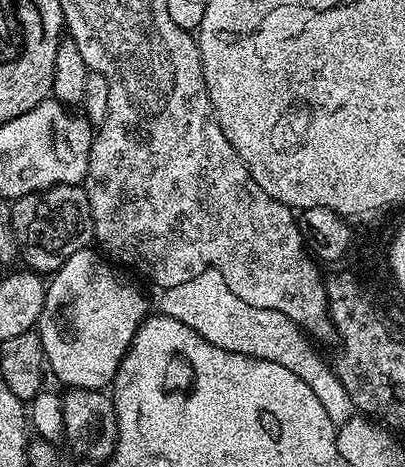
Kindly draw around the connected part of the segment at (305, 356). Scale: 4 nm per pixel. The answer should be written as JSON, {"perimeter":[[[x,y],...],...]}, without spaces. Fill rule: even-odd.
{"perimeter":[[[208,268],[203,274],[195,274],[191,282],[182,282],[180,286],[164,289],[161,295],[160,315],[170,316],[195,330],[207,342],[216,348],[222,348],[235,354],[250,356],[256,360],[279,362],[279,366],[287,366],[291,374],[299,374],[311,390],[323,402],[327,410],[327,418],[334,422],[349,420],[355,414],[355,409],[343,382],[339,382],[336,372],[328,363],[321,361],[313,350],[306,333],[287,314],[279,310],[263,310],[259,306],[247,306],[243,298],[235,298],[231,294],[231,286],[223,282],[223,274],[219,270]]]}

